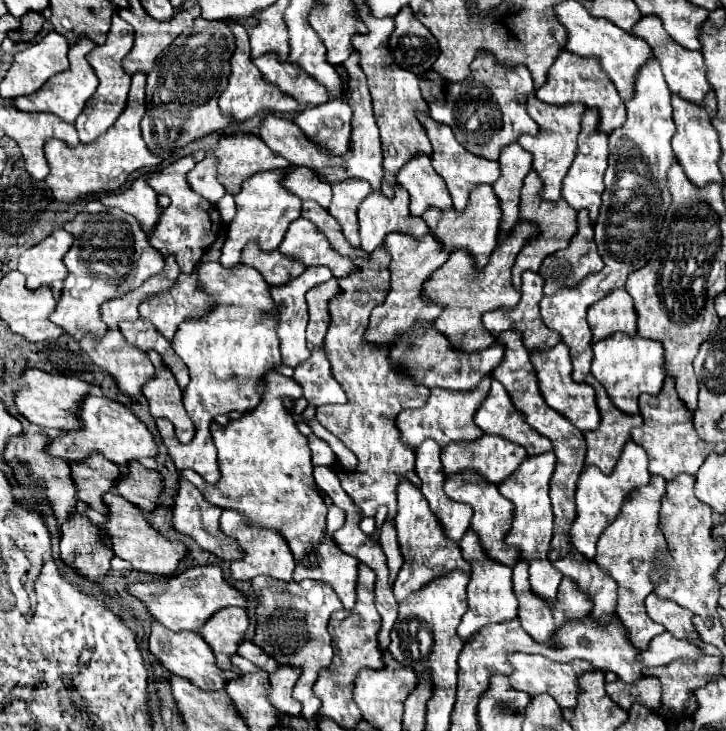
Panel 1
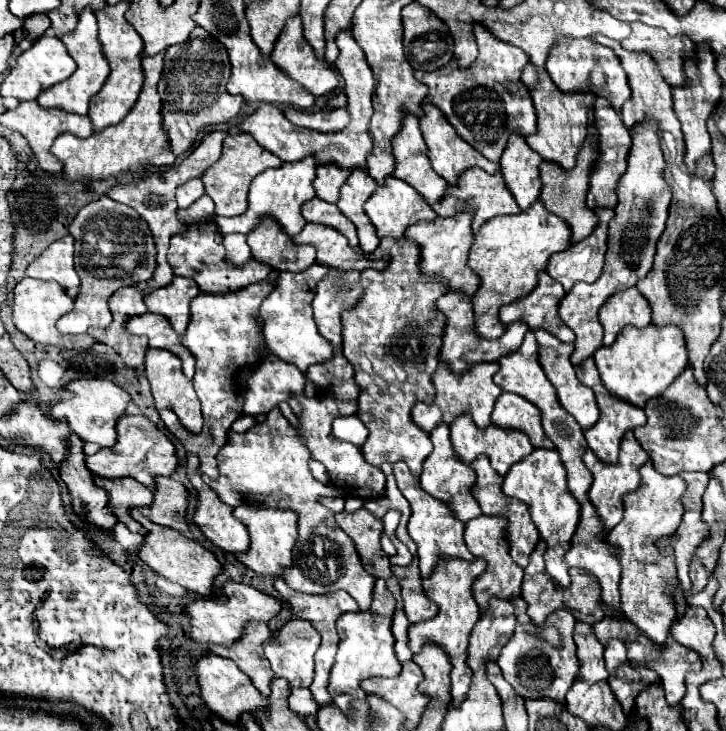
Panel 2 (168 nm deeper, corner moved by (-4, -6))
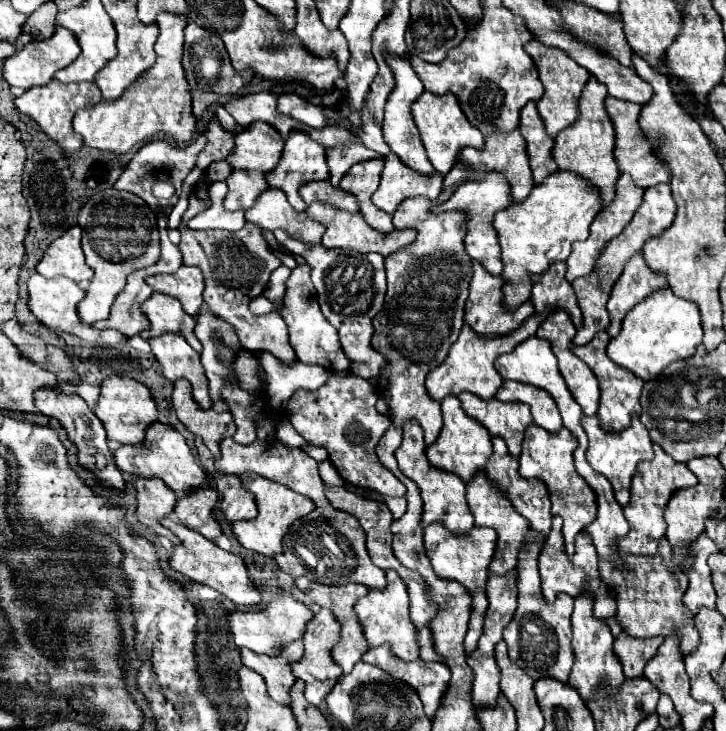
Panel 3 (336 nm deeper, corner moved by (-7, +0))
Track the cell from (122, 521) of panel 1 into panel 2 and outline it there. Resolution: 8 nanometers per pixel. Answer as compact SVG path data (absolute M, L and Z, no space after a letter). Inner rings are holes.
M139 508L131 510L131 516L137 522L141 522L143 528L147 528L147 534L143 536L143 544L137 550L139 560L145 562L153 572L157 572L163 578L167 578L169 582L181 584L189 592L195 592L195 594L201 594L201 596L209 596L213 578L221 572L221 564L217 562L217 558L209 550L205 550L201 544L197 544L195 540L187 538L185 534L181 534L181 532L177 532L173 528L165 528L165 526L153 524L147 516L141 514Z

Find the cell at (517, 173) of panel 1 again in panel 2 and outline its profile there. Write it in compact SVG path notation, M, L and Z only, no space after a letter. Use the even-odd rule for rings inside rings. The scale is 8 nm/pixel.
M509 136L499 166L507 190L513 194L523 212L539 198L541 162L543 158L527 146L523 136Z

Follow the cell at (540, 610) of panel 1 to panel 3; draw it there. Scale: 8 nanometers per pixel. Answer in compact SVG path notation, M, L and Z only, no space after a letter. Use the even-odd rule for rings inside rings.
M554 516L552 530L544 542L544 548L540 552L540 578L542 578L542 594L548 602L554 602L558 592L566 592L570 596L576 596L578 592L592 592L594 594L594 616L598 618L612 618L616 614L616 602L608 598L608 586L600 582L600 572L598 572L598 554L592 542L584 538L584 534L578 536L576 542L576 552L572 556L564 554L564 538L560 534L562 522L560 518Z

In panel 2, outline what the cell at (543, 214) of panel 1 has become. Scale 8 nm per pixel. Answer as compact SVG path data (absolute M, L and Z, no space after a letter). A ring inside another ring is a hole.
M589 112L589 136L581 148L581 152L577 154L577 164L573 170L565 172L563 168L559 168L557 164L553 162L541 162L539 166L539 176L541 176L541 194L539 194L539 200L541 204L545 204L545 208L549 212L553 212L555 216L561 216L561 220L565 220L571 228L571 244L577 244L581 242L583 238L587 238L595 224L597 224L597 216L593 214L591 208L585 206L585 194L587 194L587 180L589 180L589 168L593 164L593 158L597 158L597 152L595 150L595 128L593 128L593 112Z

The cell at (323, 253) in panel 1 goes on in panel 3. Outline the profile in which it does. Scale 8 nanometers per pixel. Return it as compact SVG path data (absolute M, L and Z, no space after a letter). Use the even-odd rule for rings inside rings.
M314 202L312 206L308 206L306 212L310 218L314 218L326 226L326 232L322 236L322 244L326 248L356 248L360 252L378 252L382 256L390 256L392 252L402 250L408 244L412 244L416 238L416 230L392 230L392 234L380 234L364 222L364 216L360 212L344 214L344 210L336 210L334 206L324 206L322 202Z

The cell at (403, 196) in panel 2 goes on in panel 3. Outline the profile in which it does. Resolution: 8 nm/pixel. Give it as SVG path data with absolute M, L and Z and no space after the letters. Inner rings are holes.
M390 152L386 156L380 188L374 192L372 202L380 210L394 214L400 202L404 202L406 198L414 198L414 196L436 198L442 190L442 180L444 176L436 172L416 174L412 168L404 166L404 162L400 162L400 158L396 158L394 152Z

